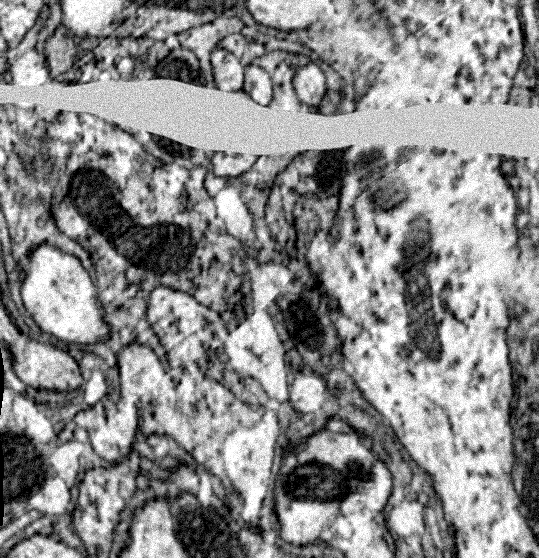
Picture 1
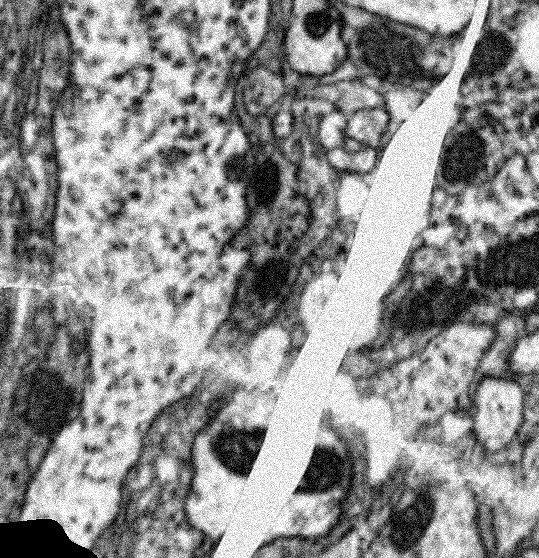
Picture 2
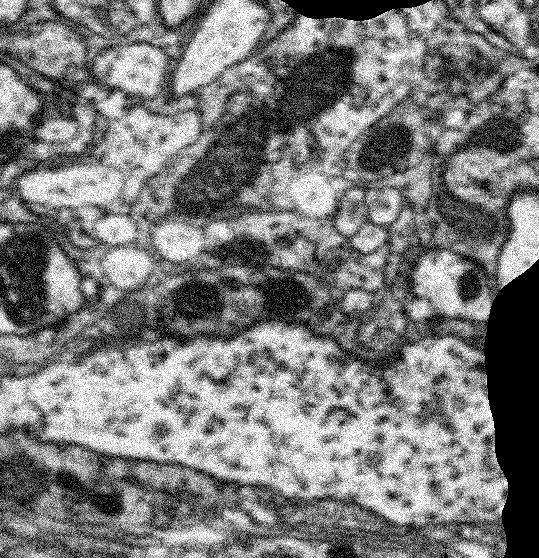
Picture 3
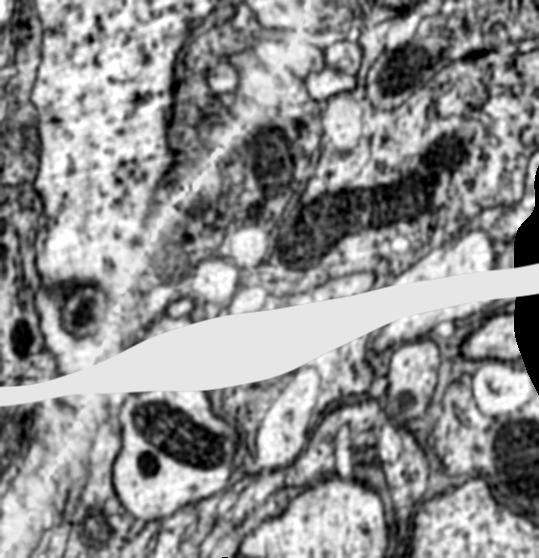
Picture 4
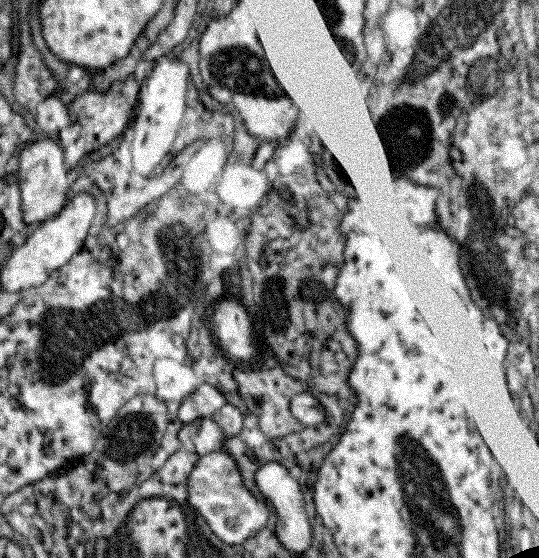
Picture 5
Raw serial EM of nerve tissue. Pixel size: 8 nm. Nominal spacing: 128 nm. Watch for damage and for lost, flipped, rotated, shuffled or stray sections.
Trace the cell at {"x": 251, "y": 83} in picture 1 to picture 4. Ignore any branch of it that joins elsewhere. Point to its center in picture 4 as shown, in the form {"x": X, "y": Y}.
{"x": 309, "y": 58}

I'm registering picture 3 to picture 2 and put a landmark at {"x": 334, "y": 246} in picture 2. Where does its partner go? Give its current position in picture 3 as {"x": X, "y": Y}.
{"x": 247, "y": 230}

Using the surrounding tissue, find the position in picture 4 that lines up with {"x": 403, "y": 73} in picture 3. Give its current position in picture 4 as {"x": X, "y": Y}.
{"x": 483, "y": 69}

